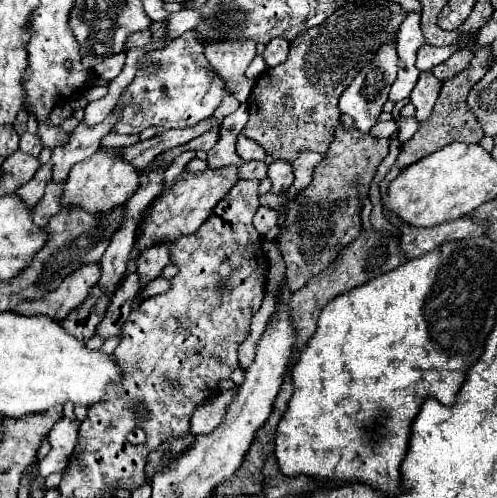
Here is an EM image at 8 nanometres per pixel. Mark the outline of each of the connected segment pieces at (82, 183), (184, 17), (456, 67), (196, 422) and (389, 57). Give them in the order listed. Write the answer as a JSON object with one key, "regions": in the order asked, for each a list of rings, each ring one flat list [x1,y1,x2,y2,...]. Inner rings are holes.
{"regions":[[[102,148,92,158,88,158,86,162,80,162,78,166,74,166,70,170,68,180,64,182,62,206,68,206,68,208,82,206,82,210,90,210,90,214,106,214,106,212,112,212,118,204,124,204,130,198,130,194,136,190,136,184,138,184,138,172,132,166,126,166,126,162,122,162,122,158,118,158,118,154]],[[180,10,180,12,174,12,172,16,170,16,170,24,168,24,168,34,170,34,170,38,178,38,178,36,182,36,184,32,188,32,188,30,192,30,198,22,202,20,202,16,198,14,198,12,194,12,194,10]],[[460,50,460,52,454,52,446,62,438,64,438,66,432,70,432,74,434,74,438,80,448,80,448,78,460,74,460,72,470,64,472,58,474,58,472,50]],[[236,388,218,392,214,398,210,398,210,400,204,402,204,404,200,404,200,406,194,410,192,424,190,424,190,432,192,432,194,436,212,432,212,430,222,422,222,418,226,416,226,410,228,410,228,406,232,404,234,396,236,396]],[[396,40,386,42,378,54,374,54,374,58,358,72,358,76,352,80,352,84,342,92,340,96,340,112,342,114,350,114,356,120,356,128,360,132,368,132,376,122,378,116,382,112,382,104,388,100,388,90,392,86,392,82,396,80,398,74,398,54,396,54]]]}

